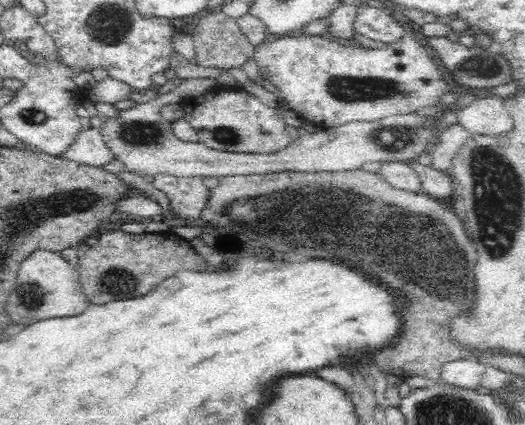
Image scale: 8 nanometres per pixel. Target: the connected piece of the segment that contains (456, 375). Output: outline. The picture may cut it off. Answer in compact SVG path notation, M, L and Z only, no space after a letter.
M461 358L443 365L439 383L461 389L476 390L485 372L485 364L477 359Z

